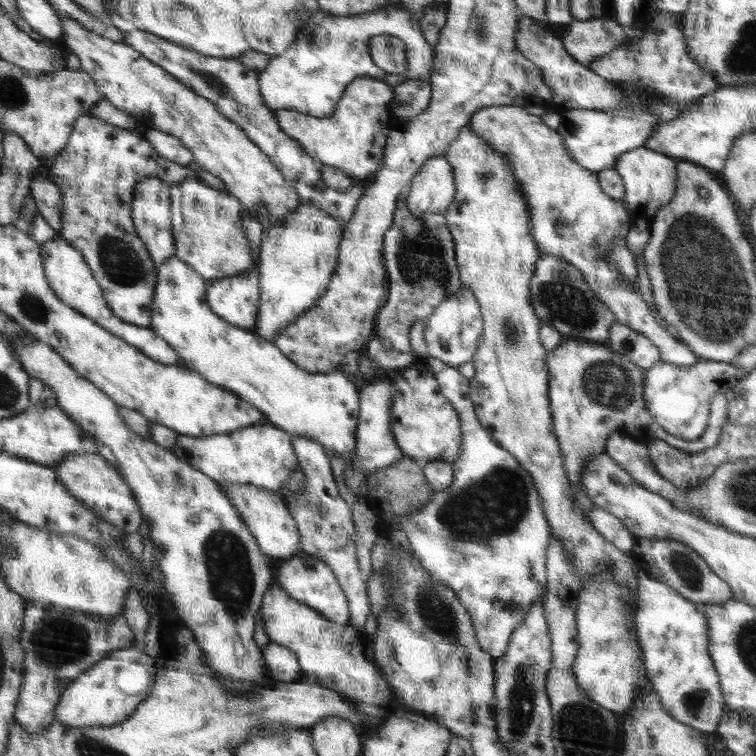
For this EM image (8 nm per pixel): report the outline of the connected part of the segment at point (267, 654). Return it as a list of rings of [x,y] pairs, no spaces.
[[[268,643],[261,648],[263,662],[267,667],[266,673],[272,680],[296,680],[302,670],[296,654],[286,646],[278,643]]]

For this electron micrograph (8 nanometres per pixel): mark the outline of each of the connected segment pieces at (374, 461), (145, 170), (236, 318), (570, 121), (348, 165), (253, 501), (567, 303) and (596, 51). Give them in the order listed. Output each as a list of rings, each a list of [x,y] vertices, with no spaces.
[[[390,377],[376,379],[359,392],[360,404],[358,426],[356,426],[356,450],[352,456],[352,467],[372,473],[376,469],[390,466],[404,458],[392,431],[390,431],[390,410],[392,410],[392,381]]]
[[[88,114],[72,124],[72,134],[64,149],[52,157],[49,177],[54,178],[62,191],[61,235],[70,246],[79,251],[83,260],[93,272],[96,283],[102,288],[104,299],[110,310],[124,322],[149,327],[152,322],[152,304],[158,282],[159,268],[154,265],[145,243],[138,237],[131,214],[132,199],[136,183],[148,177],[158,177],[164,182],[178,184],[188,178],[196,179],[194,167],[186,167],[160,155],[152,143],[138,132],[120,128]]]
[[[259,258],[253,268],[233,277],[211,279],[207,284],[207,302],[220,318],[234,326],[251,330],[258,320],[261,302]]]
[[[642,81],[615,82],[616,87],[626,96],[626,105],[618,109],[606,111],[594,109],[566,110],[561,125],[556,130],[564,136],[564,145],[568,153],[576,159],[578,165],[595,173],[614,167],[620,154],[644,147],[646,140],[652,136],[654,128],[660,124],[660,119],[650,111],[648,96],[652,96],[652,87]]]
[[[358,77],[344,90],[329,117],[316,120],[309,114],[296,110],[277,110],[280,128],[320,163],[342,169],[355,181],[372,177],[381,167],[384,148],[394,123],[390,112],[393,86],[372,77]]]
[[[230,481],[220,483],[219,488],[224,492],[232,507],[238,510],[242,522],[246,524],[246,528],[250,530],[251,536],[254,536],[258,548],[264,554],[286,560],[301,552],[302,546],[300,546],[300,534],[298,534],[296,522],[278,492],[251,484]]]
[[[542,254],[535,263],[534,275],[530,279],[530,305],[543,324],[558,330],[564,340],[605,342],[608,329],[616,323],[616,316],[598,301],[594,292],[586,285],[584,276],[574,266],[553,255]]]
[[[616,19],[574,21],[565,29],[560,34],[564,48],[572,58],[587,67],[600,56],[623,46],[628,38]]]

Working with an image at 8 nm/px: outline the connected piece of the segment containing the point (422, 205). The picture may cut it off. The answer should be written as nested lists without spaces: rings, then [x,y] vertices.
[[[446,155],[429,158],[412,178],[406,194],[406,206],[412,215],[445,213],[456,192],[452,166]]]

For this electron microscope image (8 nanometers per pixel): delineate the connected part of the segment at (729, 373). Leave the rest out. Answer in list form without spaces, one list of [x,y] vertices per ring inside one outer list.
[[[702,360],[698,365],[685,368],[658,362],[644,373],[644,402],[650,416],[668,434],[686,441],[700,438],[706,430],[709,416],[709,404],[714,393],[726,390],[746,378],[746,374],[732,368],[728,363]]]

